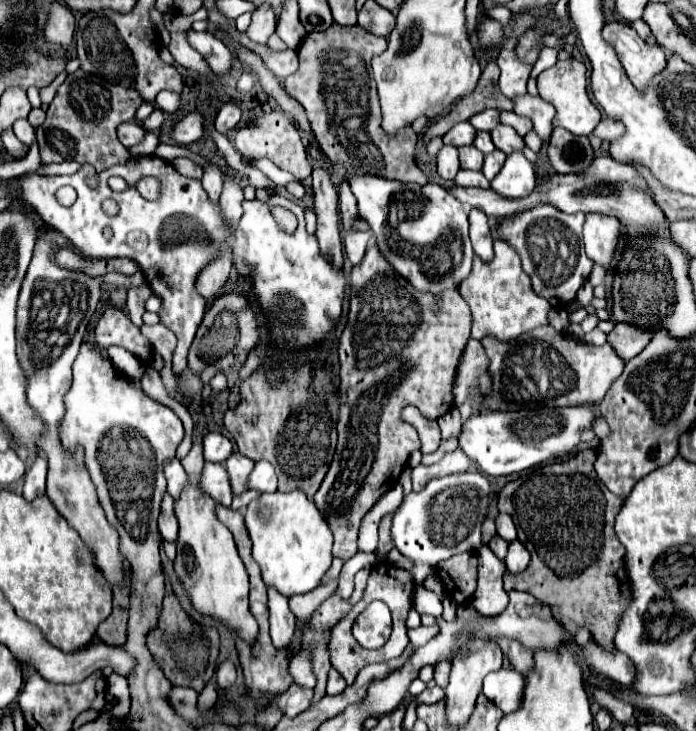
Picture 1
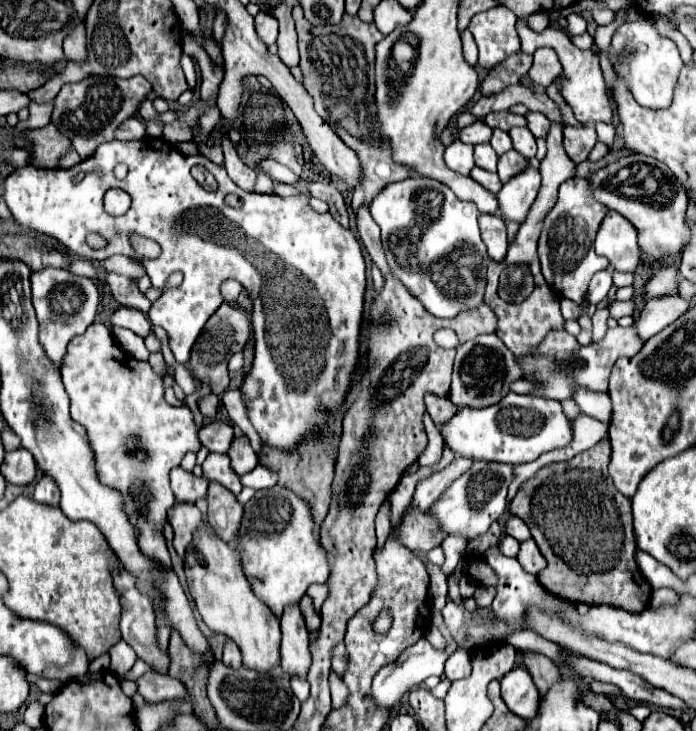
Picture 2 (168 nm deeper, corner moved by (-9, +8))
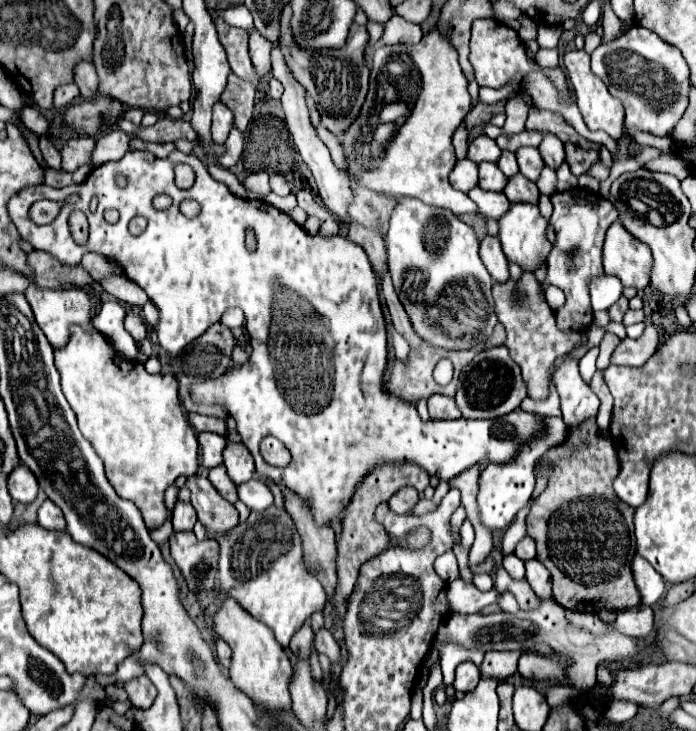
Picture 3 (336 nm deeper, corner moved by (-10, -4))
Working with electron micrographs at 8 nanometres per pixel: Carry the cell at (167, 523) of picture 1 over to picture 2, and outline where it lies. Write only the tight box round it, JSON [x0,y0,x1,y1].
[169,504,203,556]

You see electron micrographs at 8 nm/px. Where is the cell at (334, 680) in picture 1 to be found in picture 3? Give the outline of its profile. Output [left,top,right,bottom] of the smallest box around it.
[314,628,340,662]

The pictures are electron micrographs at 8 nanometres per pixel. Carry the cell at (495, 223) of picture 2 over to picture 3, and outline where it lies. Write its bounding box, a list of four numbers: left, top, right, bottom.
[480,236,510,282]

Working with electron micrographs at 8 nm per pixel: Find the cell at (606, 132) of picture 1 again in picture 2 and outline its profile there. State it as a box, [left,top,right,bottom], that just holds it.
[595,122,615,146]

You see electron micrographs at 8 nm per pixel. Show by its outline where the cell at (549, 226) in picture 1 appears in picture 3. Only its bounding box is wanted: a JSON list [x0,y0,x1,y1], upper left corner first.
[546,192,618,332]

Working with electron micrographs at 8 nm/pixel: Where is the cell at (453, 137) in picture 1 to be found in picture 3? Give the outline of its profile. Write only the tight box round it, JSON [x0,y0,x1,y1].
[468,134,502,164]

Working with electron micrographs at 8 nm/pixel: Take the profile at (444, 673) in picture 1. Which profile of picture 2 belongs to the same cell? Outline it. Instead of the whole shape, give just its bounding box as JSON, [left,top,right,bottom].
[445,650,471,682]

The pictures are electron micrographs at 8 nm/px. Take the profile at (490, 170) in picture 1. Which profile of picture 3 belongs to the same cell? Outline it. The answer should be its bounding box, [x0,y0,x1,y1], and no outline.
[504,174,540,204]

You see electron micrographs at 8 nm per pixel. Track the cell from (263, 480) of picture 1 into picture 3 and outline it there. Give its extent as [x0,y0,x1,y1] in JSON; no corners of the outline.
[238,478,272,512]

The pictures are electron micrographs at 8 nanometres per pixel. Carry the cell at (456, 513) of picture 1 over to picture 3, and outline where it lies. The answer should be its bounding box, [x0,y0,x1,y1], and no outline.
[478,416,566,530]

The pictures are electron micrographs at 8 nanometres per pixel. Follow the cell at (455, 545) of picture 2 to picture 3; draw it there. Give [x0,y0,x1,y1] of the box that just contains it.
[460,519,475,550]

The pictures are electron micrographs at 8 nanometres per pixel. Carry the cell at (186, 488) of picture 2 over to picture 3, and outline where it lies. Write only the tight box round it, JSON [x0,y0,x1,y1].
[172,502,196,532]

